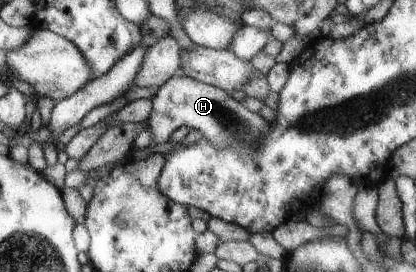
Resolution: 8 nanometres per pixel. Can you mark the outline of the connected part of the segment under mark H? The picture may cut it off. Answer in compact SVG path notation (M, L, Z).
M177 74L170 77L152 97L152 112L148 117L154 145L165 143L180 127L197 129L203 139L214 143L215 148L233 150L238 156L253 156L254 149L270 132L271 123L261 114L251 112L242 102L218 87Z

